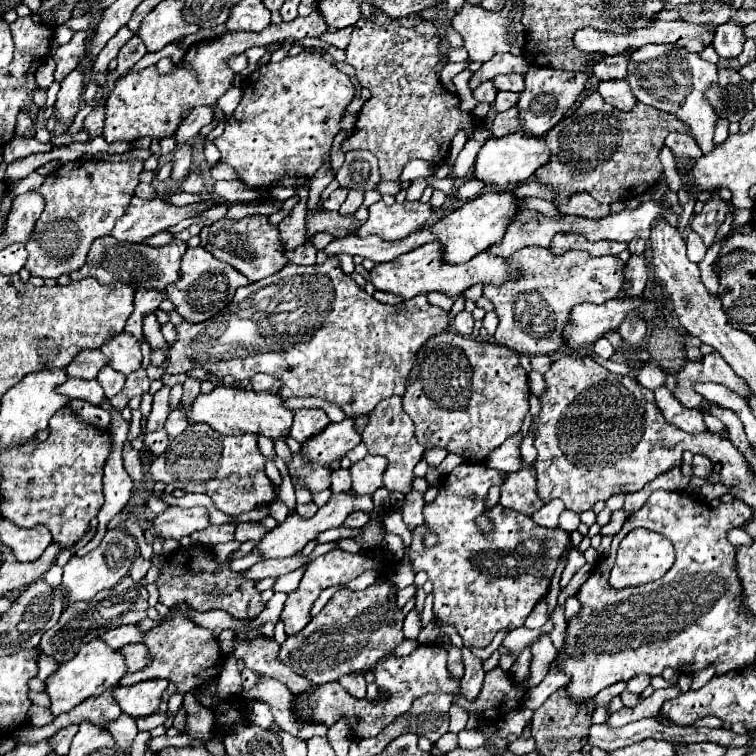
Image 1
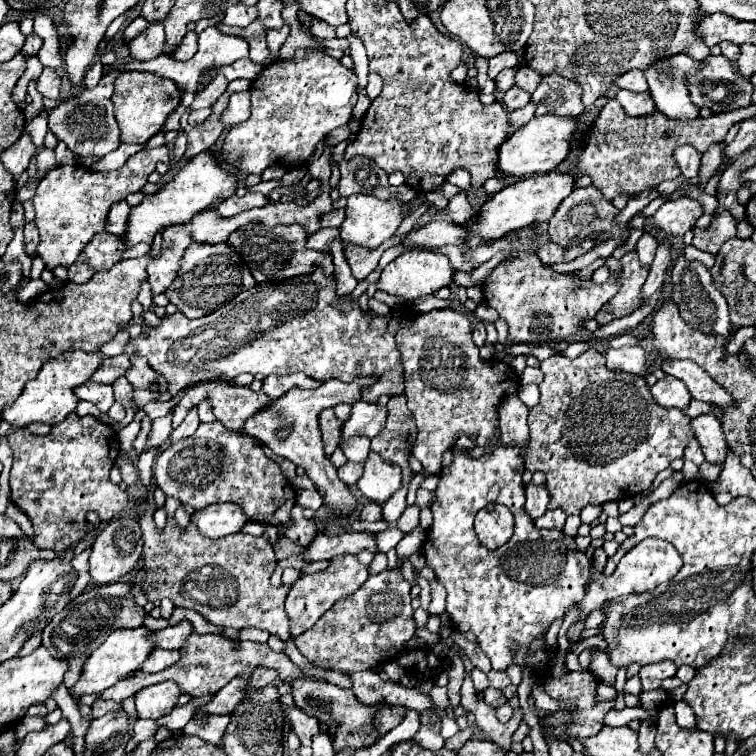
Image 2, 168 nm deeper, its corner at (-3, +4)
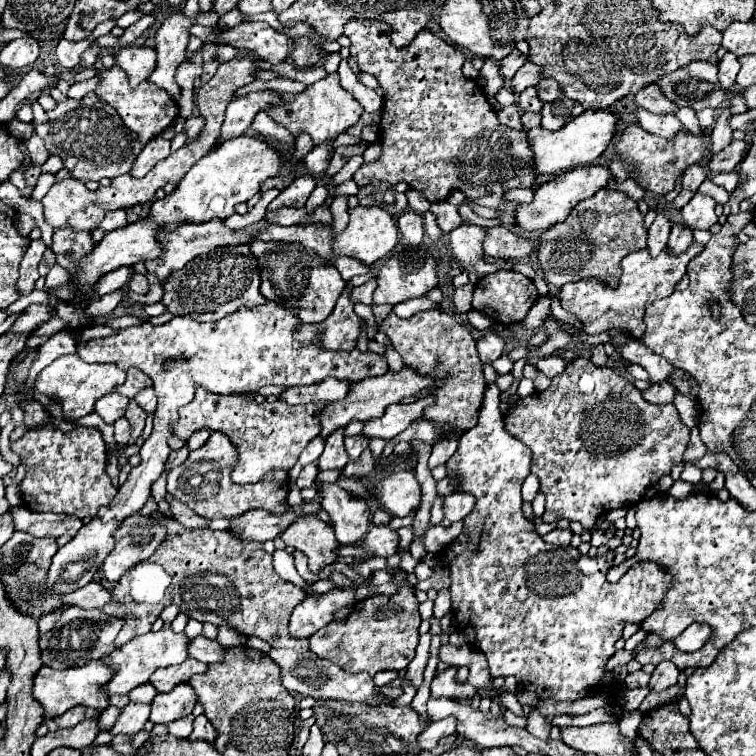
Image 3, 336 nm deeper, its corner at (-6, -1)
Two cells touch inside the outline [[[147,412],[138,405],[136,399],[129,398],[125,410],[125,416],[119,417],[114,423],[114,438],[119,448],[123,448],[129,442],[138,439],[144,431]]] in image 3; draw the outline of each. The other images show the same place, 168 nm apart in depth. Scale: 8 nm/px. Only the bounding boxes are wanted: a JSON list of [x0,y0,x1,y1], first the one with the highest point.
[[125,398,147,441],[114,417,132,448]]

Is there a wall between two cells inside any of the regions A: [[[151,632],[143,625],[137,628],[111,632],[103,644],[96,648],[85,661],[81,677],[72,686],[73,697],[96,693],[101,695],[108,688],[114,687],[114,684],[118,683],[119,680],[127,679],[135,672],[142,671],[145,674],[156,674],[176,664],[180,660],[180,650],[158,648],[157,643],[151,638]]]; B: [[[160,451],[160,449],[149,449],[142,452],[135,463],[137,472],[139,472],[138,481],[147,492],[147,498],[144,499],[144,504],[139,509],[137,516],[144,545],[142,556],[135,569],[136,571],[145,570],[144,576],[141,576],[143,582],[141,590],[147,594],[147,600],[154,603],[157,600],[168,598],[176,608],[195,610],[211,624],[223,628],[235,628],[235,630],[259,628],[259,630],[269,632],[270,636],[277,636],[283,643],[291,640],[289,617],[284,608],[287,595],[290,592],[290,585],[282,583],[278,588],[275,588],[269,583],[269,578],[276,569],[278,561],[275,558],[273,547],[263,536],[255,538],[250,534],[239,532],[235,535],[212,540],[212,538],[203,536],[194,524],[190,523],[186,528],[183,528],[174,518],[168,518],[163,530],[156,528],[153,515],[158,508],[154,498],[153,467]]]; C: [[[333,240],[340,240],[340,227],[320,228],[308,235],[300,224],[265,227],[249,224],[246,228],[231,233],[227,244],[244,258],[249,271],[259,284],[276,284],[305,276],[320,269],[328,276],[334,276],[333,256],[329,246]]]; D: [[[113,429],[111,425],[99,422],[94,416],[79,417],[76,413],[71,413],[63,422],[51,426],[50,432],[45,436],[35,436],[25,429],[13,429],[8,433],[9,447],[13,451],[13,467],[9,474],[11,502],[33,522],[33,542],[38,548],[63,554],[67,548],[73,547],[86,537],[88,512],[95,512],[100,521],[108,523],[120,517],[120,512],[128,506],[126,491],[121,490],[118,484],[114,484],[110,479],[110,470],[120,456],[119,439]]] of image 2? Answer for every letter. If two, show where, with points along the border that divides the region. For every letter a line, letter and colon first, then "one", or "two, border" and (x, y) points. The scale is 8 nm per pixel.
A: two, border (157, 647), (146, 657), (140, 667), (141, 670)
B: one
C: two, border (308, 235), (305, 243), (310, 248), (328, 252)
D: one

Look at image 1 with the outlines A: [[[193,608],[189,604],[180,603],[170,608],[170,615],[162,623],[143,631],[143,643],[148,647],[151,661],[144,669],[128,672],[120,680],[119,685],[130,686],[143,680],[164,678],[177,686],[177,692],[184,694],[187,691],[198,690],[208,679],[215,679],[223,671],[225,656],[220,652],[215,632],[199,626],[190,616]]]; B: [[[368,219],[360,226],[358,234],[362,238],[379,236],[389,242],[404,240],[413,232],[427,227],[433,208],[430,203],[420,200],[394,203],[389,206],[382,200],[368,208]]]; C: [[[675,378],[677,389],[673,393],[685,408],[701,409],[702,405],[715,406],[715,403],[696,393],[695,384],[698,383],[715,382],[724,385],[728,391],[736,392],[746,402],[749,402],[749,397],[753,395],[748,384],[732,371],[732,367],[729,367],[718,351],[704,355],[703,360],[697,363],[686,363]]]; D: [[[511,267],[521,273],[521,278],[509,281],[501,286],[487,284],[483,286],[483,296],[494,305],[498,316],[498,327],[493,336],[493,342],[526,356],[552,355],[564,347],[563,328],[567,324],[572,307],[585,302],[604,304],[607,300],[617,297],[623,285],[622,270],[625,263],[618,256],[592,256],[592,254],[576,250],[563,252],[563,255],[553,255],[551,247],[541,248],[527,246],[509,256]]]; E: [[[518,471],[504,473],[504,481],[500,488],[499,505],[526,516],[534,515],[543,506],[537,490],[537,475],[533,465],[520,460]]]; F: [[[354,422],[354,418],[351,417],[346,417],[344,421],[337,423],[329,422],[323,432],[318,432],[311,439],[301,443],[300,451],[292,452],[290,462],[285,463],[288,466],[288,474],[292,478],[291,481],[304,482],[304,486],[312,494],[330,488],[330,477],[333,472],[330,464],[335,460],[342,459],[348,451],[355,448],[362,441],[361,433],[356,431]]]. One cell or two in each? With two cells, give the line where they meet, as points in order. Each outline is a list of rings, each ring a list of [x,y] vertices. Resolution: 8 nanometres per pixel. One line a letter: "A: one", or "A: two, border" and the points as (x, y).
A: one
B: one
C: one
D: one
E: one
F: one

